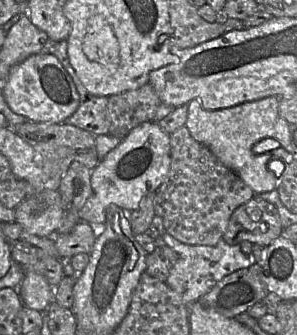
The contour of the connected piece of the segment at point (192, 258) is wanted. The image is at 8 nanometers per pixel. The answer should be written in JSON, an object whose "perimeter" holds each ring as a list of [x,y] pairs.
{"perimeter":[[[165,231],[161,236],[167,246],[178,253],[179,259],[169,269],[167,285],[177,292],[185,304],[191,305],[207,294],[217,282],[225,276],[249,267],[253,261],[252,253],[247,255],[242,252],[240,245],[230,245],[222,238],[215,245],[189,245],[182,243]]]}

